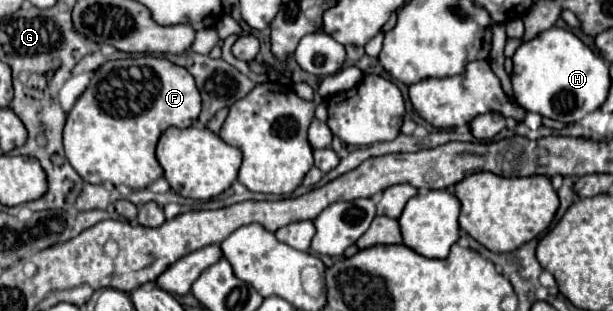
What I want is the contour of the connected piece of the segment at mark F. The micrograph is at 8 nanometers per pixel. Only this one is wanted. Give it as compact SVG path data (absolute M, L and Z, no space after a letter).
M140 56L140 58L126 58L126 60L112 60L112 62L106 62L100 66L100 70L96 70L94 78L90 80L88 88L84 90L84 94L76 100L74 108L68 112L68 120L66 120L66 126L64 126L64 150L66 150L66 158L68 162L72 164L72 168L80 174L80 178L88 184L104 184L104 182L112 182L114 186L128 186L132 190L142 190L146 186L150 186L154 180L162 178L164 176L164 170L162 166L158 164L156 160L156 142L158 138L162 136L164 130L168 130L170 126L176 126L176 128L188 128L192 126L196 120L198 120L198 114L200 114L200 92L196 92L196 84L190 76L190 72L186 68L180 68L180 66L174 66L170 64L166 58L156 58L156 56Z

